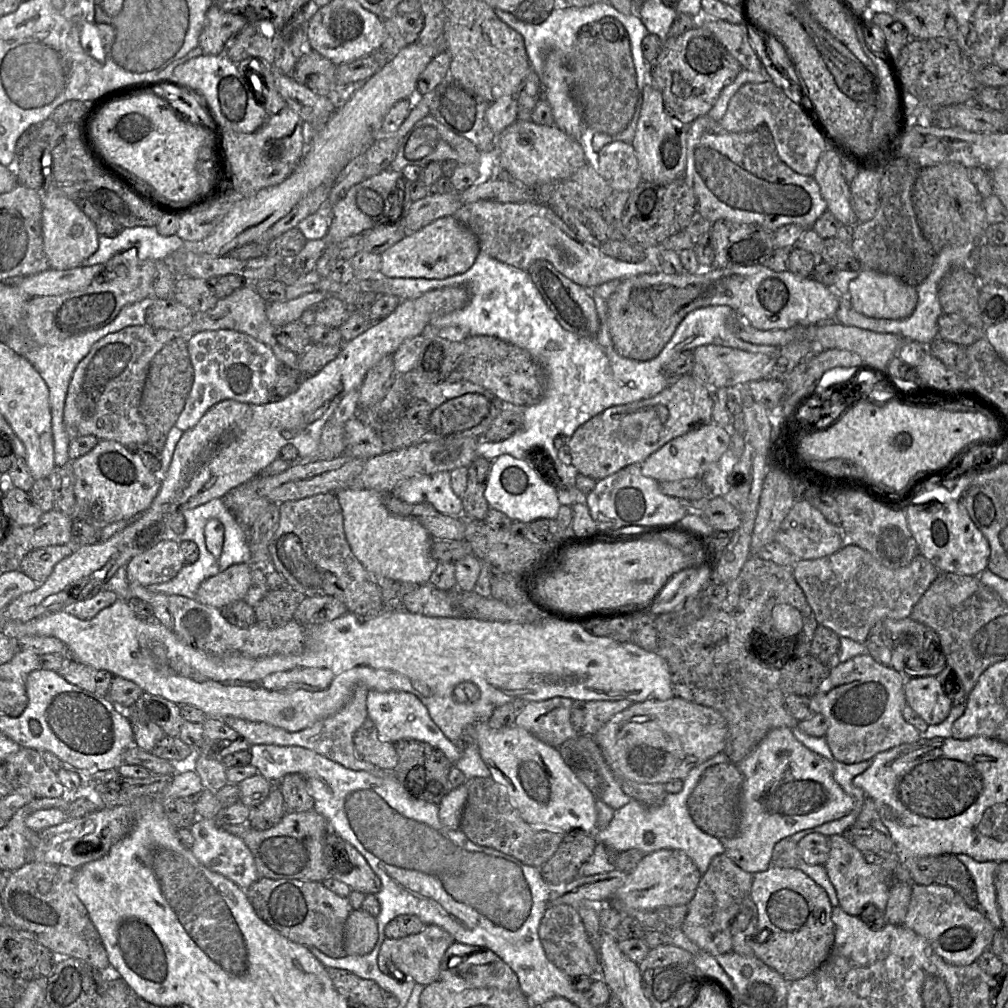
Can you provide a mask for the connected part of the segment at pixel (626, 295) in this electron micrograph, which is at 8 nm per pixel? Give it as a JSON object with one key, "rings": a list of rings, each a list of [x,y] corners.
{"rings":[[[762,265],[700,269],[694,274],[641,274],[623,279],[608,299],[608,328],[614,348],[628,359],[651,360],[662,351],[687,314],[716,305],[729,306],[752,327],[768,331],[834,321],[839,298],[832,288],[811,277],[775,272]]]}

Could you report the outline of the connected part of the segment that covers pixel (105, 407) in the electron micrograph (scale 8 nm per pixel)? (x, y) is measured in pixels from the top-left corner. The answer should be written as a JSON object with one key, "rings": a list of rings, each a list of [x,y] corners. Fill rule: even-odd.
{"rings":[[[147,324],[135,325],[108,334],[94,343],[75,368],[67,390],[63,422],[70,440],[92,435],[124,446],[149,443],[160,453],[194,382],[194,369],[187,346],[189,337],[177,337],[179,332],[154,329]]]}

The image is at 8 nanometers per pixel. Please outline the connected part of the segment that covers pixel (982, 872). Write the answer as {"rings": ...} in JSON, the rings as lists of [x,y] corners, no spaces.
{"rings":[[[957,854],[956,856],[973,877],[982,913],[985,914],[997,930],[1001,929],[1002,920],[995,889],[995,872],[999,862],[978,862],[966,854]]]}

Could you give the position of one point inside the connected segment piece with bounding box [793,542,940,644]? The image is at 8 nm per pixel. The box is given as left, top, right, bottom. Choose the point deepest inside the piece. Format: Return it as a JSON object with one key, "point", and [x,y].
{"point":[849,591]}

